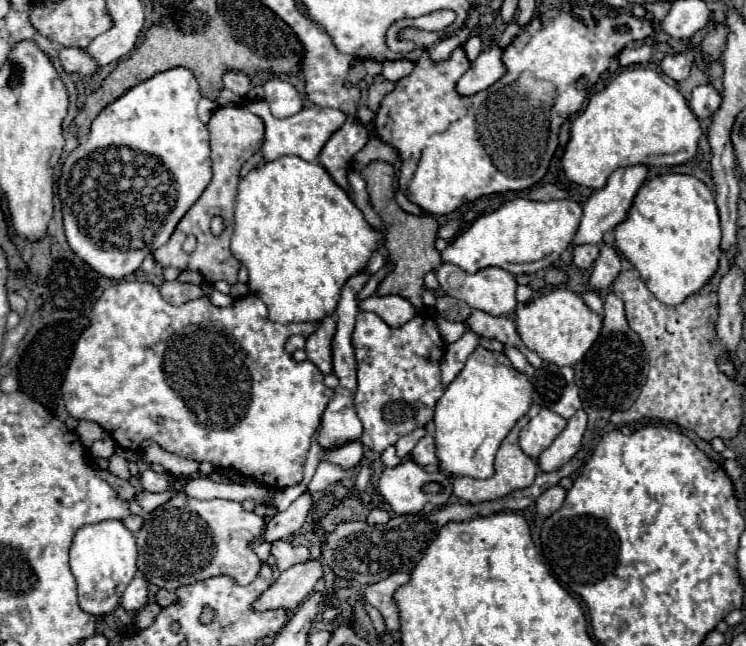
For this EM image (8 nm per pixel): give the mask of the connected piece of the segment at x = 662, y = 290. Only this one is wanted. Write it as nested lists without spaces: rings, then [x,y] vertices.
[[[657,175],[649,179],[635,195],[627,221],[615,229],[617,249],[633,263],[641,273],[649,291],[665,305],[679,305],[689,295],[703,289],[703,285],[715,275],[721,259],[721,223],[717,203],[711,189],[691,175]]]

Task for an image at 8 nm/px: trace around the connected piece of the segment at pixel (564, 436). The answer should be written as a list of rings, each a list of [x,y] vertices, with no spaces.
[[[579,409],[571,419],[565,431],[539,455],[539,469],[541,471],[557,471],[563,467],[573,455],[581,449],[583,435],[587,431],[587,413]]]

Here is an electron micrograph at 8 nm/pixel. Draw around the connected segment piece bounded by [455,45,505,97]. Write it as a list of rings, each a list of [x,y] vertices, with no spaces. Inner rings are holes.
[[[495,45],[491,49],[485,49],[467,69],[467,73],[457,81],[455,89],[461,97],[469,97],[475,95],[479,91],[485,91],[487,87],[491,87],[503,73],[505,67],[501,63],[501,49]]]

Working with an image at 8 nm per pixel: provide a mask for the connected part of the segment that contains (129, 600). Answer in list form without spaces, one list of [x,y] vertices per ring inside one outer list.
[[[135,577],[121,597],[121,607],[125,611],[139,611],[147,603],[147,599],[149,599],[149,583],[143,577]]]

